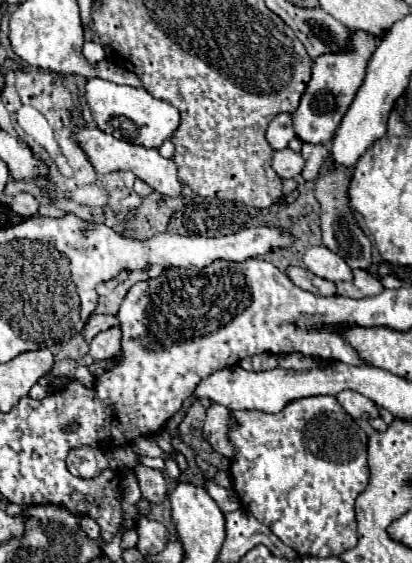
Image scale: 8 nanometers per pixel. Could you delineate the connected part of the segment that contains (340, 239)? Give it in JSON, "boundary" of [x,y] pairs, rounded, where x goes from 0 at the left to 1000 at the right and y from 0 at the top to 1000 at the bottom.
{"boundary":[[[801,291],[796,302],[777,306],[777,313],[767,316],[767,352],[782,362],[782,430],[796,444],[835,458],[835,465],[850,476],[893,480],[893,472],[903,469],[903,433],[869,405],[854,384],[854,369],[845,362],[845,323],[850,323],[850,302]]]}

